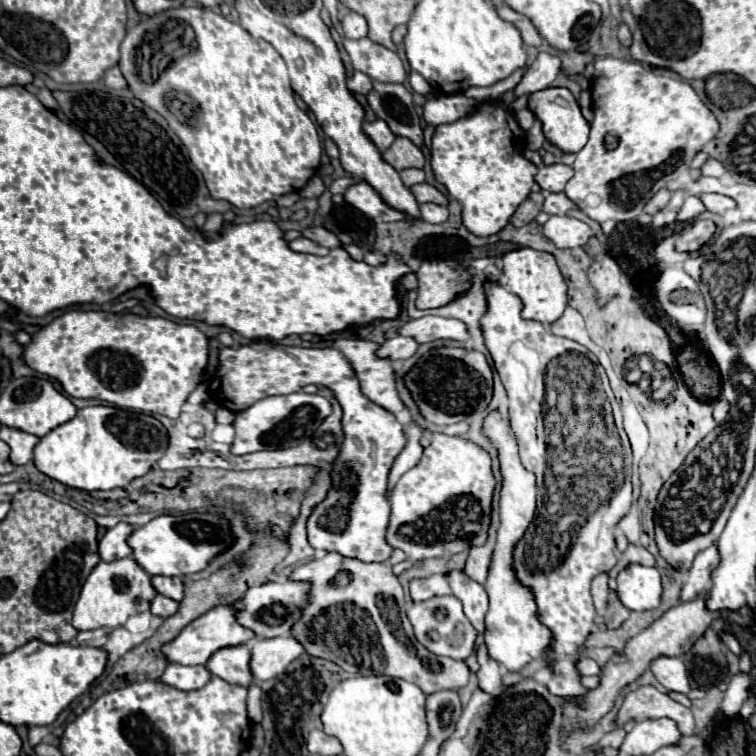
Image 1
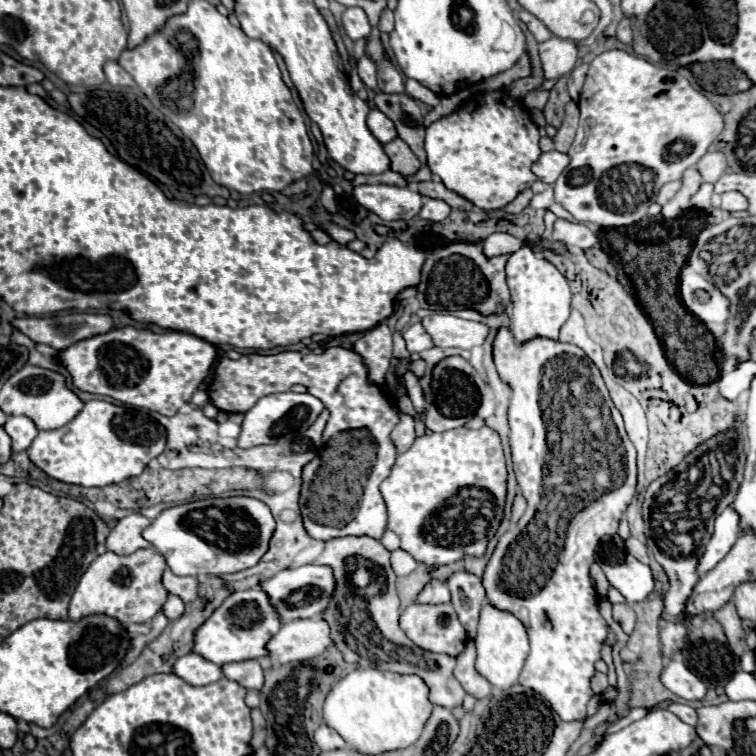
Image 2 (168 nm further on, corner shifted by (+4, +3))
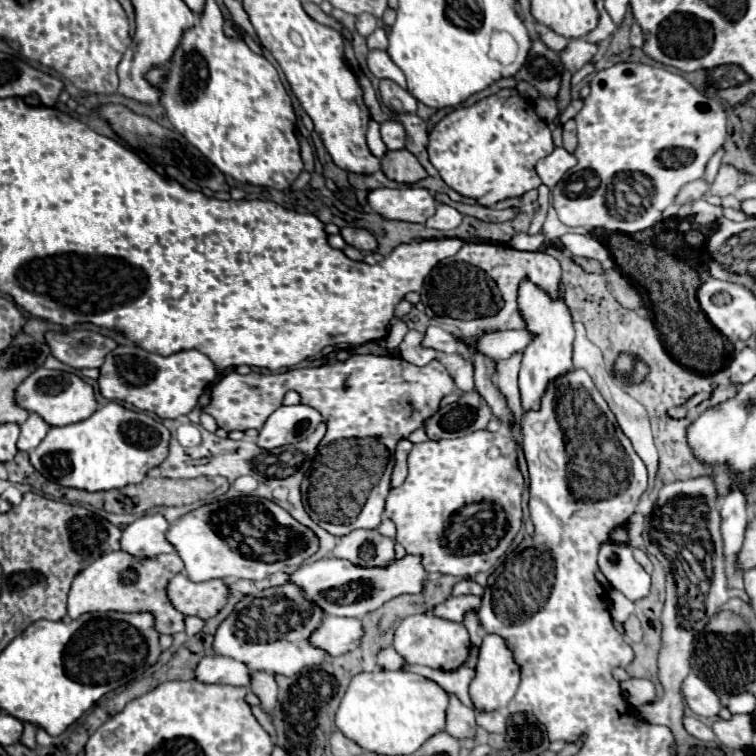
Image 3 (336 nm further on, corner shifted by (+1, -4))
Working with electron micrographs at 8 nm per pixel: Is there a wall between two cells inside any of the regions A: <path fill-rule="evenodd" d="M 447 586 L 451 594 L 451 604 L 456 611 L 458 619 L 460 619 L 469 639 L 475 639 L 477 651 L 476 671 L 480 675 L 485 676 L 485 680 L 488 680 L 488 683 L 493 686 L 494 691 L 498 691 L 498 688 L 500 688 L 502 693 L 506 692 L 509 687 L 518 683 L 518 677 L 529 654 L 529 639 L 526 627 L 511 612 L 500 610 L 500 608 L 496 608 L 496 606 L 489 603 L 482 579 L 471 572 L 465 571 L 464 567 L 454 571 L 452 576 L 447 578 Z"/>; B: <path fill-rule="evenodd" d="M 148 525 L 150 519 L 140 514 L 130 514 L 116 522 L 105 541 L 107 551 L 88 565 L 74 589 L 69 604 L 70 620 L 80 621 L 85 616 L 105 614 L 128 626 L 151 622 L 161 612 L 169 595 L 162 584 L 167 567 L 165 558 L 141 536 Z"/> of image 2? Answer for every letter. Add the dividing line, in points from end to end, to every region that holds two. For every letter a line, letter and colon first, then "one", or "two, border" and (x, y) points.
A: two, border (486, 600), (479, 609), (475, 638)
B: two, border (149, 547), (143, 547), (128, 554), (107, 551)

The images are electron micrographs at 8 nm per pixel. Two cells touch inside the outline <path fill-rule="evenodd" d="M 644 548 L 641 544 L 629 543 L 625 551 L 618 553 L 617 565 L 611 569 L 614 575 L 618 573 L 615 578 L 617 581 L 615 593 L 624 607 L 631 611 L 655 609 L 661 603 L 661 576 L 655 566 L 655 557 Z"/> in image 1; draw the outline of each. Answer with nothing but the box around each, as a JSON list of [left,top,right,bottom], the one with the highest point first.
[[611,543,655,575],[615,563,661,611]]

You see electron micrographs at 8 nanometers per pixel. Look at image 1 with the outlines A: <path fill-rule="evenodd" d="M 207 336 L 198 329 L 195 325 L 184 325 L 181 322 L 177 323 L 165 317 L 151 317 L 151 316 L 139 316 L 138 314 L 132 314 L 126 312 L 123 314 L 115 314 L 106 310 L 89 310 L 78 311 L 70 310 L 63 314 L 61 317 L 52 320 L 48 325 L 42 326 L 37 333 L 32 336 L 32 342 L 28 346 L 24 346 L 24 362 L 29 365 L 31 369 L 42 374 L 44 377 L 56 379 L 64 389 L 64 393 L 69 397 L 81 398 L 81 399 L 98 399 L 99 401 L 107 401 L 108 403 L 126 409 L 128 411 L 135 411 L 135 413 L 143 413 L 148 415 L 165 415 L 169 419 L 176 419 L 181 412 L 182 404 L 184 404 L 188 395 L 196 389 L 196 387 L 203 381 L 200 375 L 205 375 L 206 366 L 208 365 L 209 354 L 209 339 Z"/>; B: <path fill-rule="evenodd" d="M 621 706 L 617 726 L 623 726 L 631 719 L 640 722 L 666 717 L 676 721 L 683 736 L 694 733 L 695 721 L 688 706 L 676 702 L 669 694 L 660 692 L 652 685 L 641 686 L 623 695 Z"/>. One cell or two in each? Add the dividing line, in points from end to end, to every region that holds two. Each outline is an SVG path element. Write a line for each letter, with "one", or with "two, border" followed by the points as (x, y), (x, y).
A: one
B: one

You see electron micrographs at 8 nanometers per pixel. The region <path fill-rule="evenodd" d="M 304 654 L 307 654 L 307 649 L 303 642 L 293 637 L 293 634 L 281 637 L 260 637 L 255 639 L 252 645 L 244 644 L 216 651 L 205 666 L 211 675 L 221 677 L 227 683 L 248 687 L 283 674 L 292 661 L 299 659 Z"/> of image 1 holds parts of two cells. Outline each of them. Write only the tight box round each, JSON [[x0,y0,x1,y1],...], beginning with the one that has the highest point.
[[251,634,307,682],[206,645,257,687]]

